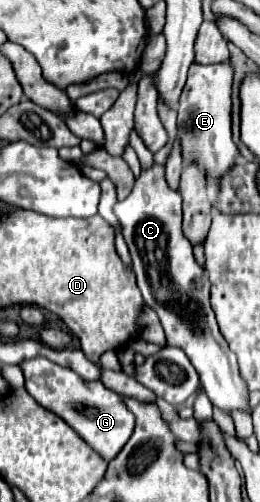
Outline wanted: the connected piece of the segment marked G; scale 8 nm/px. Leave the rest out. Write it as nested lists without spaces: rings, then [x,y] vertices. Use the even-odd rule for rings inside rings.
[[[45,357],[29,359],[21,365],[25,375],[25,389],[27,393],[45,409],[59,415],[85,443],[97,451],[103,459],[111,461],[123,445],[129,441],[135,429],[135,415],[127,409],[125,401],[103,387],[99,381],[85,381],[75,371],[55,365]]]

